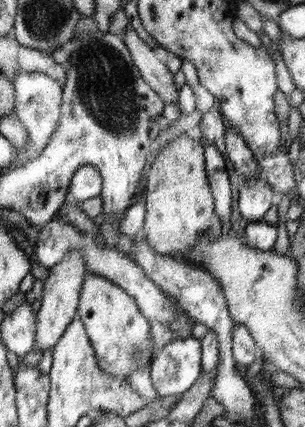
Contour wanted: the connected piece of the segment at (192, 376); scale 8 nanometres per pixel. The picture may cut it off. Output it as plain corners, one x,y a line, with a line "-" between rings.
192,335
186,339
172,339
155,352
150,375
158,397
181,397
203,376
201,341

